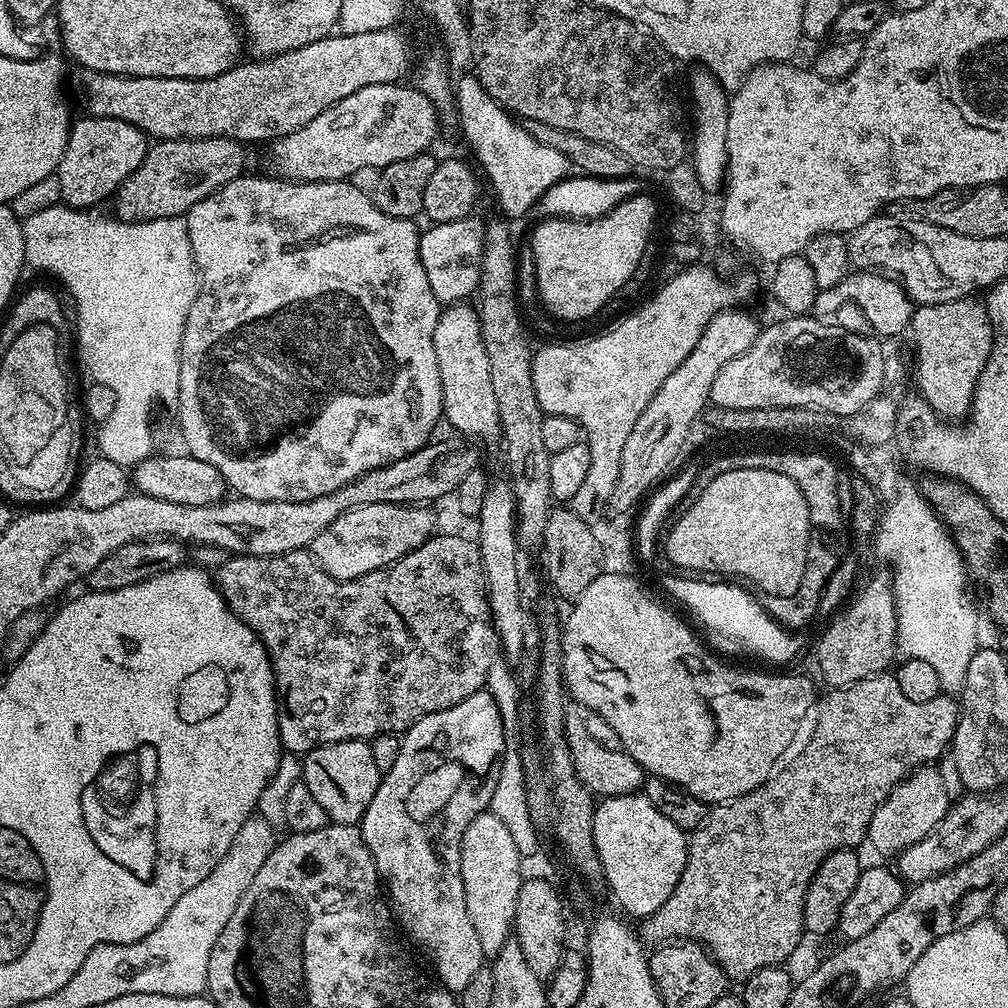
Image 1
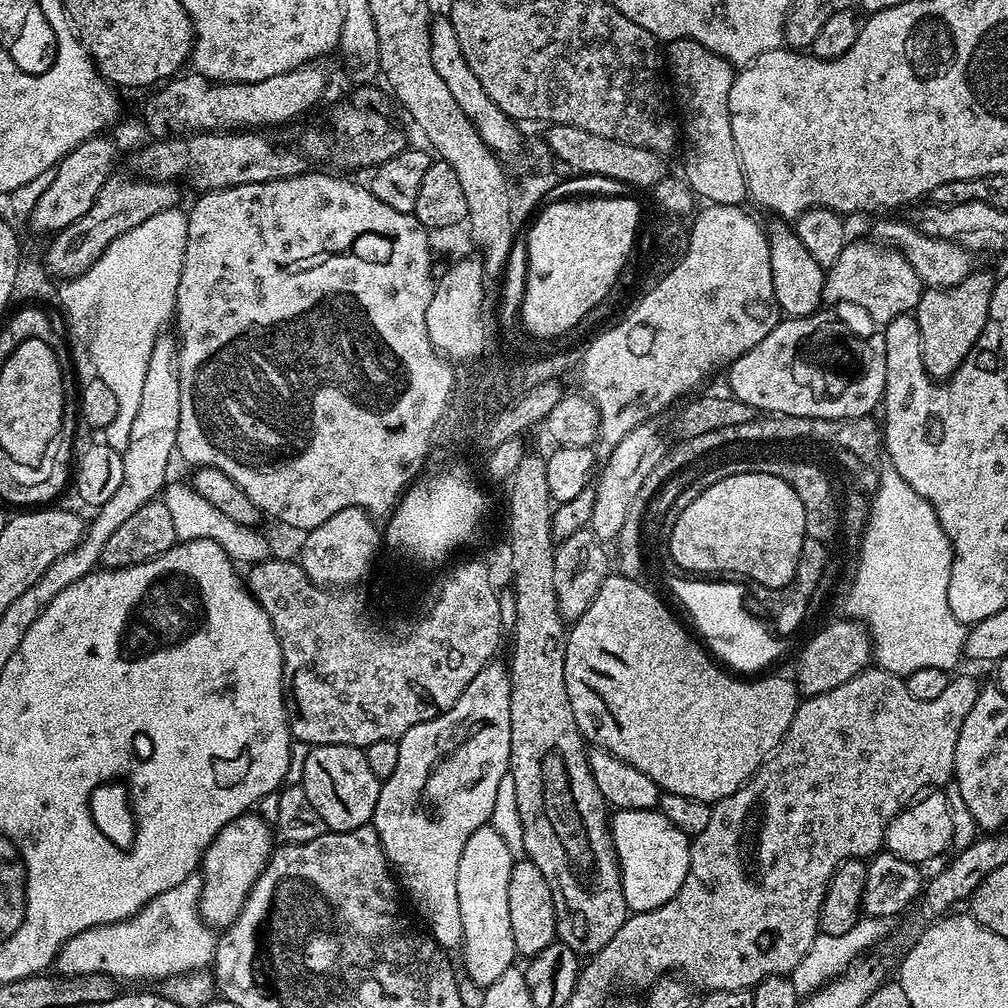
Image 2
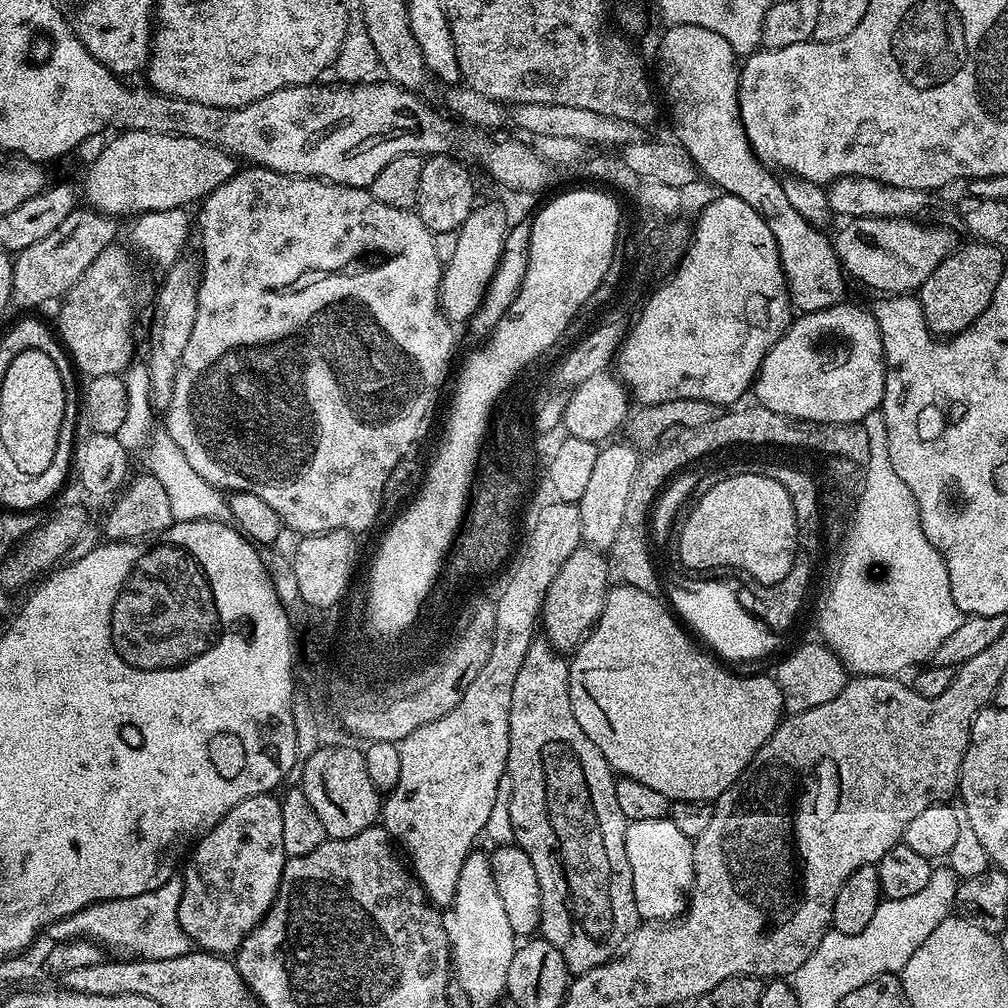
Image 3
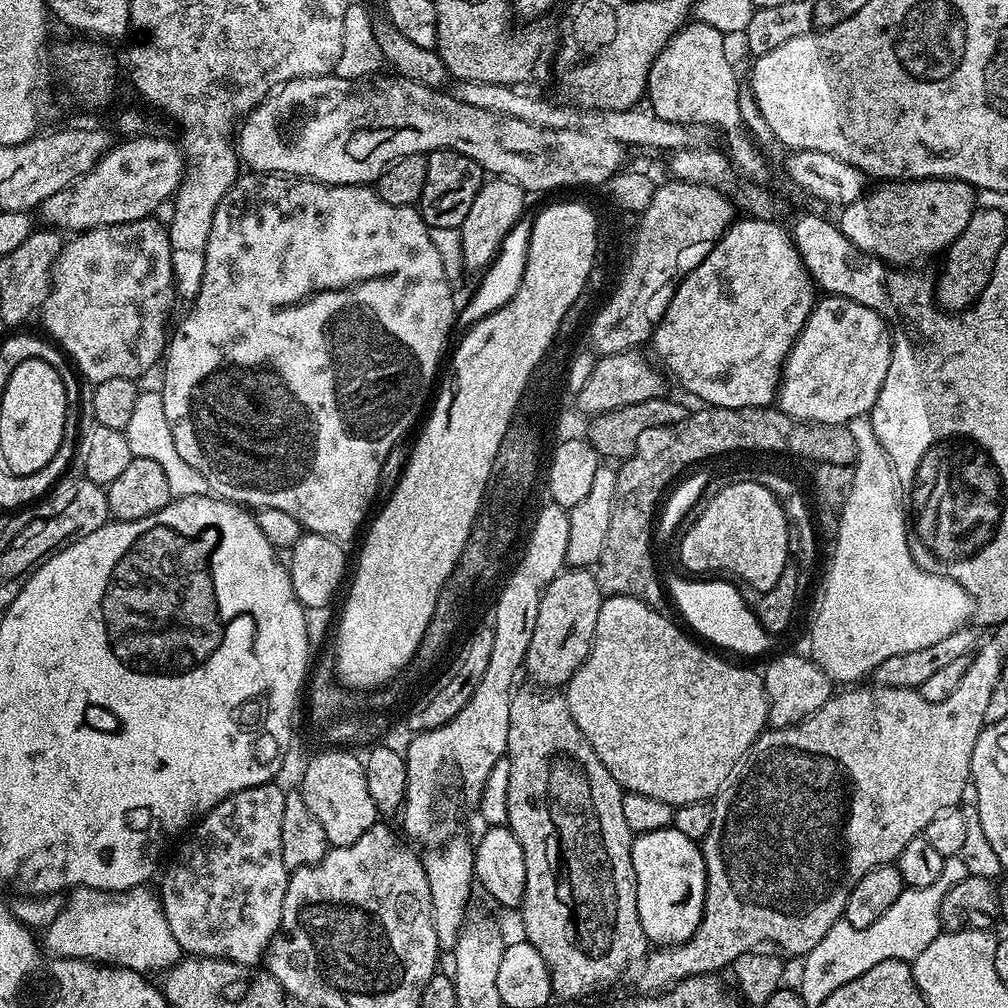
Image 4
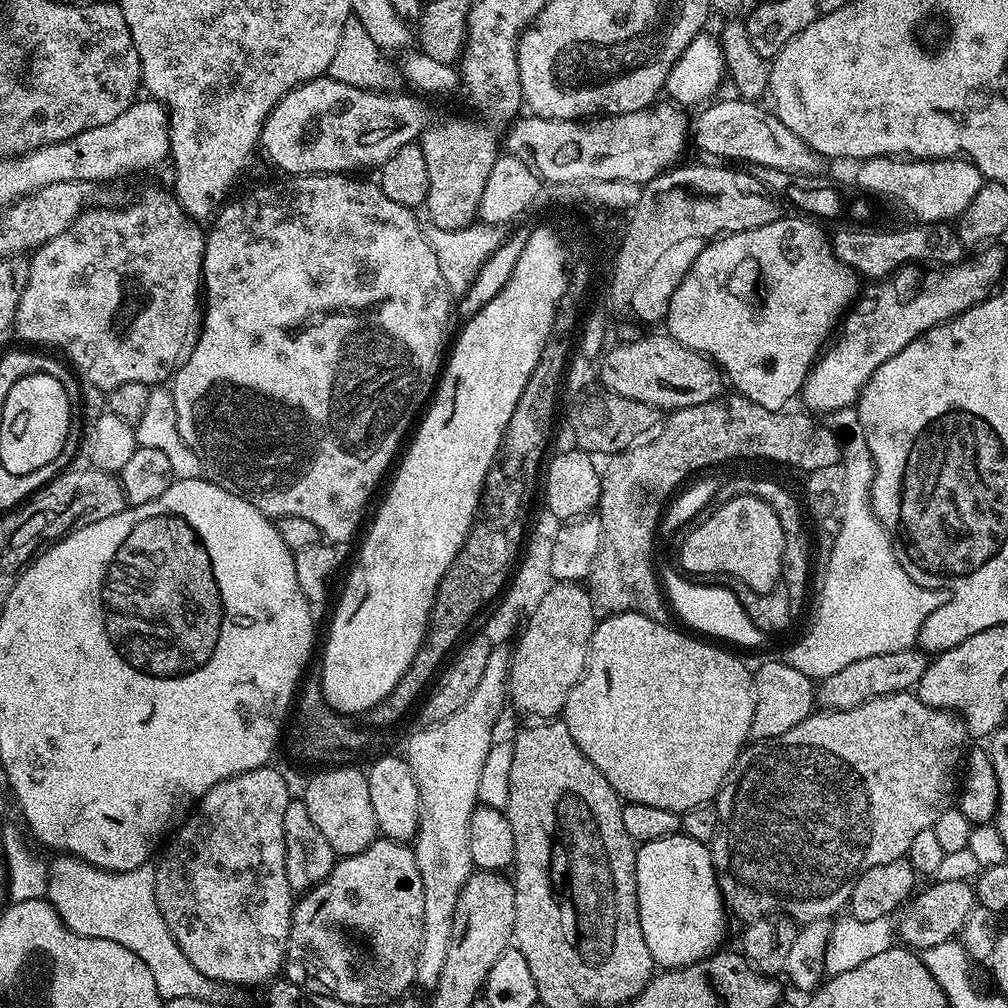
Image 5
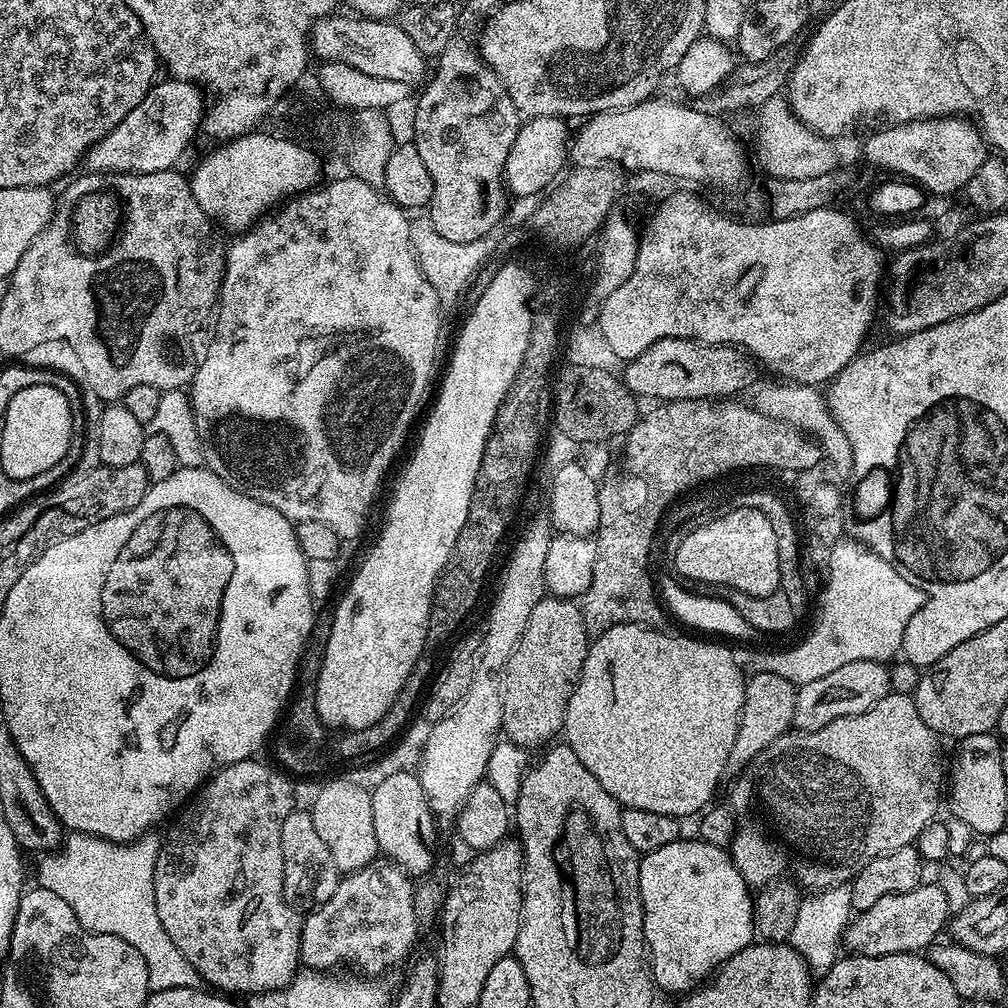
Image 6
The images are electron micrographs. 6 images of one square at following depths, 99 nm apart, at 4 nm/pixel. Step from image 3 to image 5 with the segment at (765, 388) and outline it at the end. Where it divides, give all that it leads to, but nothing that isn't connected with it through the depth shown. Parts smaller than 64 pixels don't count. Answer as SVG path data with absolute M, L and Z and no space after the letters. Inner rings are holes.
M1000 246L977 251L973 260L964 258L959 264L925 271L928 272L925 276L916 276L915 263L906 264L888 279L877 283L877 288L866 289L864 297L862 292L843 317L842 327L834 339L816 357L816 363L808 371L799 394L799 399L804 400L803 407L813 414L829 414L853 407L866 382L870 382L874 370L878 370L882 362L894 358L898 350L926 330L970 310L991 296L1005 279L1004 252L996 247Z

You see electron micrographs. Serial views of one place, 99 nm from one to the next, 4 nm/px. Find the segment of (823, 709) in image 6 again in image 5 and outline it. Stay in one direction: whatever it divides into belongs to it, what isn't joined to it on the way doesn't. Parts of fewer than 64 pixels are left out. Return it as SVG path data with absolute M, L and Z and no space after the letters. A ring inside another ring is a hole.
M920 650L874 654L874 658L858 658L858 662L850 662L846 670L838 670L838 674L830 674L830 678L819 681L819 707L834 712L850 710L879 696L895 692L912 692L919 684L922 674L926 674L929 663L929 657Z

